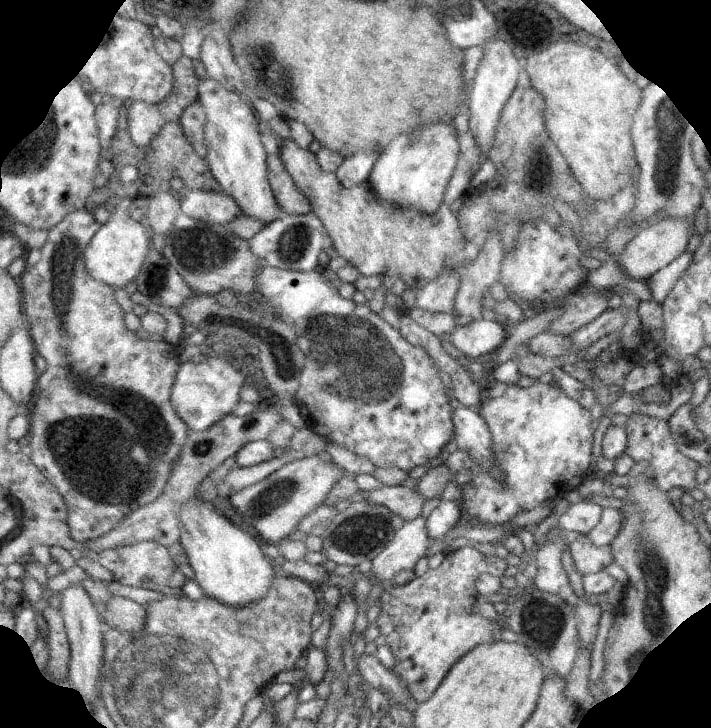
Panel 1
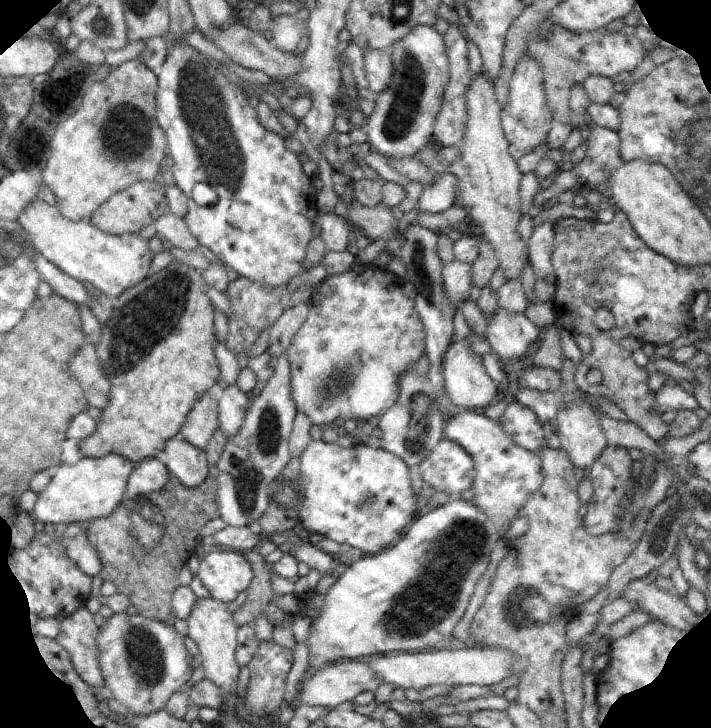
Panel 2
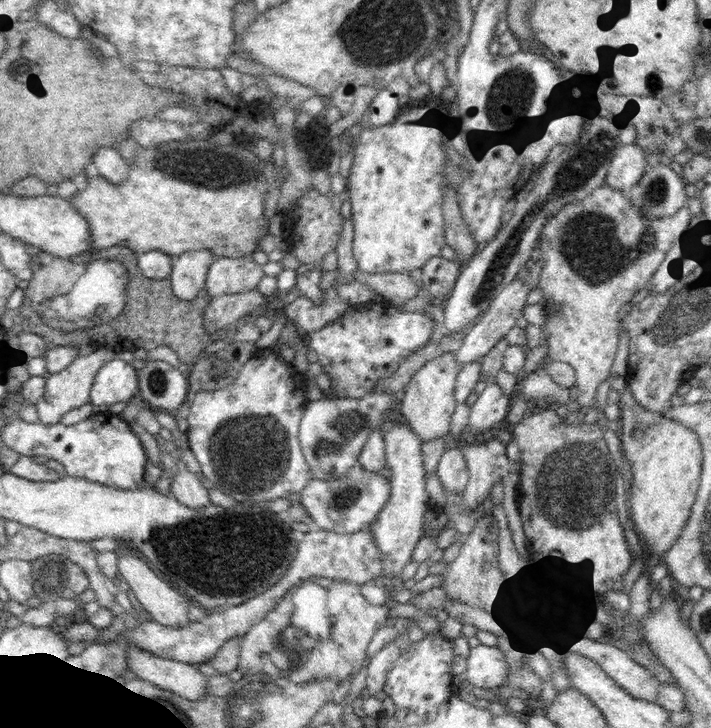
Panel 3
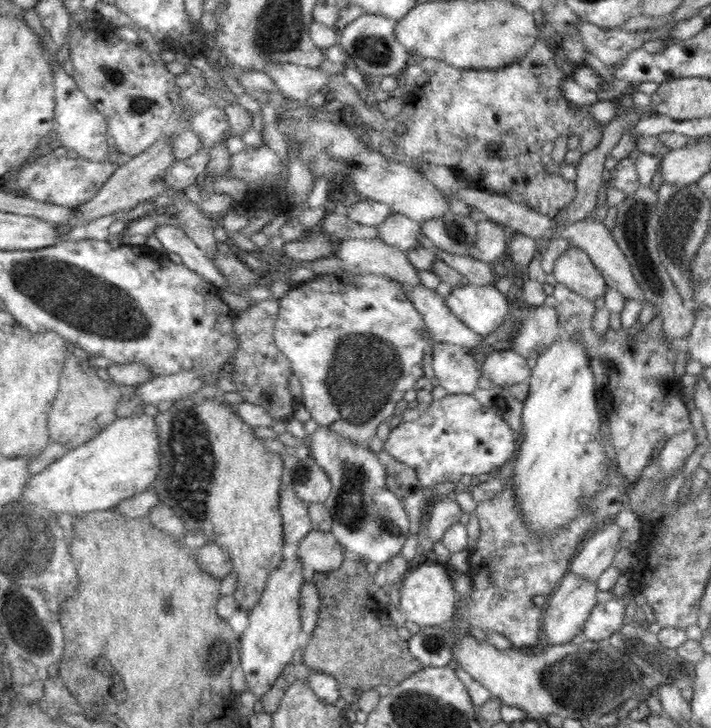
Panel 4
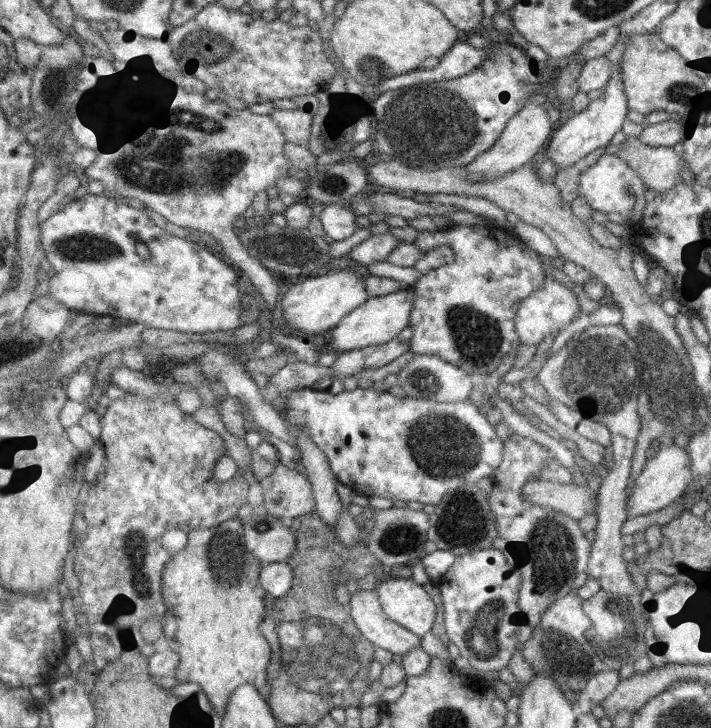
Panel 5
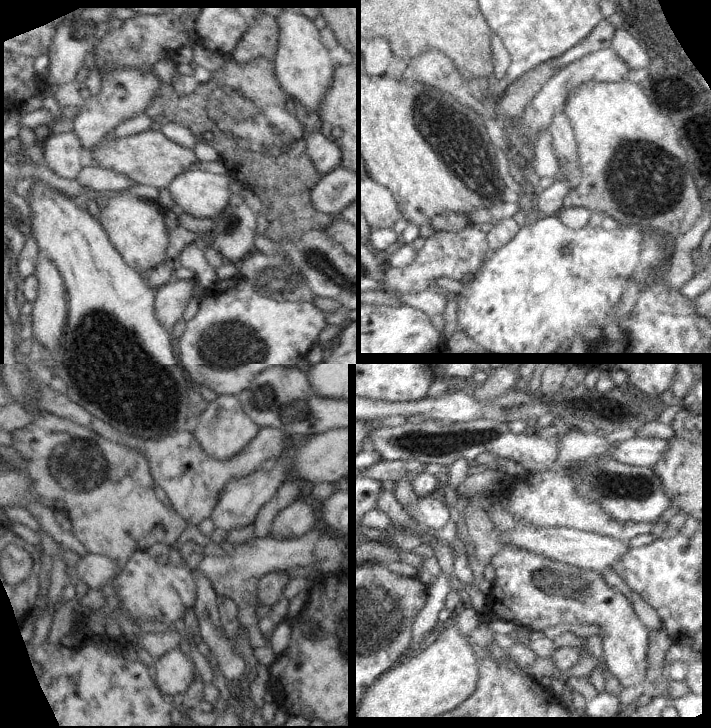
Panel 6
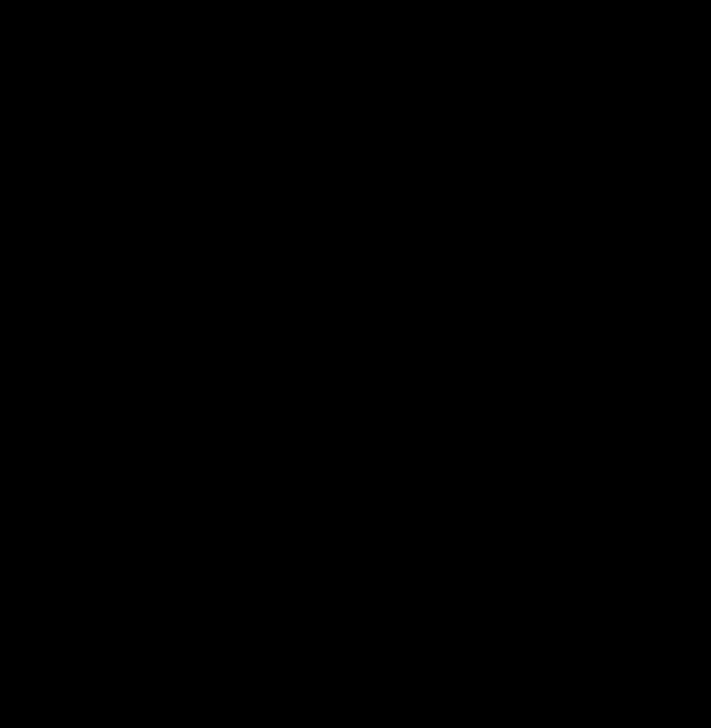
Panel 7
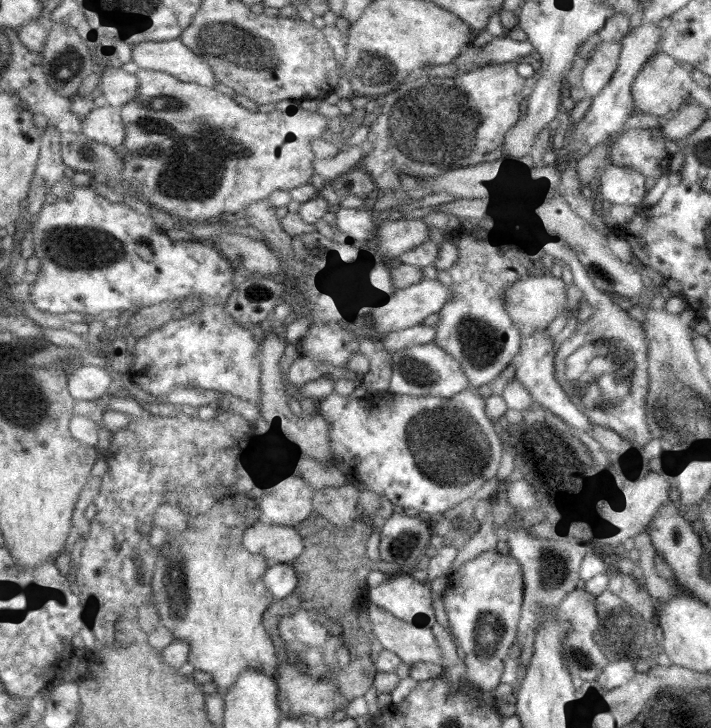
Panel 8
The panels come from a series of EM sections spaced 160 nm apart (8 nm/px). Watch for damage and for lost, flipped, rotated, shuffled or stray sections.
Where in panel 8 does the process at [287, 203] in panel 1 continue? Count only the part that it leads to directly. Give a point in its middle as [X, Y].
[286, 500]

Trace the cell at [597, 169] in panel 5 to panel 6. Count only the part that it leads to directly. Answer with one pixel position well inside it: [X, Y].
[173, 672]

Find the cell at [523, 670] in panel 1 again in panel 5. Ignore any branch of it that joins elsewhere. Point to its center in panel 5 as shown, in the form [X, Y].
[387, 32]

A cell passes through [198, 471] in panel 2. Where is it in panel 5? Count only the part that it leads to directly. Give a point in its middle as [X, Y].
[270, 540]

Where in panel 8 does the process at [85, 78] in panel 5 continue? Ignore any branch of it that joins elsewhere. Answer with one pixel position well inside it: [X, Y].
[117, 86]

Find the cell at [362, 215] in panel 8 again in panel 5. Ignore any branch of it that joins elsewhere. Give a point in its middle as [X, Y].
[338, 223]

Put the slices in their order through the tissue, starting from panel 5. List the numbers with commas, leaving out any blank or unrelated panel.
5, 8, 3, 6, 2, 4, 1

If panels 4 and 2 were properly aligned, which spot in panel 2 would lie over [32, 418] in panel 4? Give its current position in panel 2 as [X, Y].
[101, 179]

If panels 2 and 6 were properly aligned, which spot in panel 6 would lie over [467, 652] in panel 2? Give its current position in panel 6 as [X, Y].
[43, 402]

